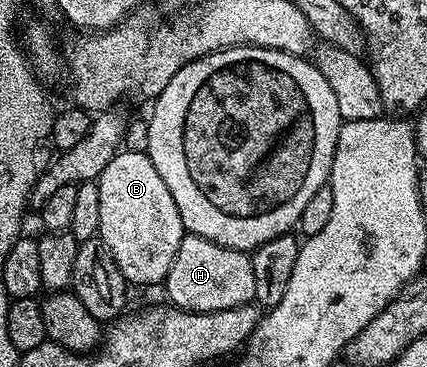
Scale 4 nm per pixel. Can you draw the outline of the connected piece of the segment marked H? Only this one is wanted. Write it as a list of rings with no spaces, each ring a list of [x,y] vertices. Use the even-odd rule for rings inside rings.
[[[188,234],[179,242],[179,254],[163,281],[168,303],[184,312],[231,310],[255,301],[255,270],[250,253],[219,246],[207,238]]]

